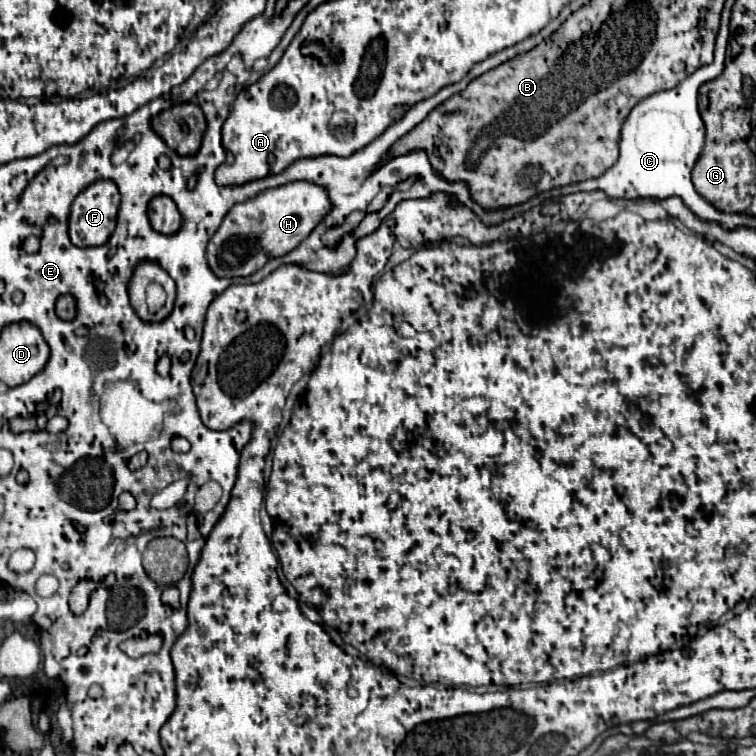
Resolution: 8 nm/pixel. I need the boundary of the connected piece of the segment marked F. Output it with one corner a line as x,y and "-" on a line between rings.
99,180
85,188
71,206
69,216
69,238
75,246
101,246
109,240
115,230
115,218
119,210
119,190
111,180

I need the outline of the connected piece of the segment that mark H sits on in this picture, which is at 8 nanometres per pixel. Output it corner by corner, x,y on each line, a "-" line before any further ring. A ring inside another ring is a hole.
293,180
283,186
263,190
255,198
235,204
227,212
221,226
209,240
207,262
217,276
249,276
263,268
269,256
285,256
297,248
329,214
329,210
331,202
327,190
307,180

